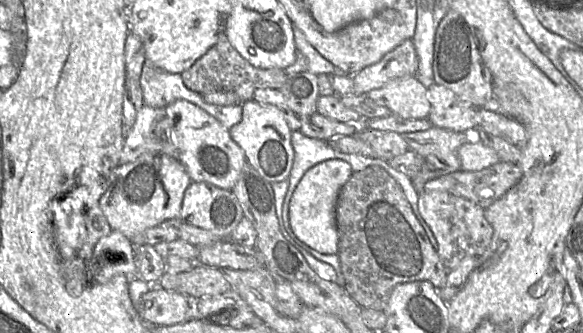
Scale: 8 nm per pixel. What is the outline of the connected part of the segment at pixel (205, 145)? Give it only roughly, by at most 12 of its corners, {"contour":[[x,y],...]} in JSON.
{"contour":[[179,99],[146,105],[119,164],[177,159],[232,190],[246,156],[216,118]]}

